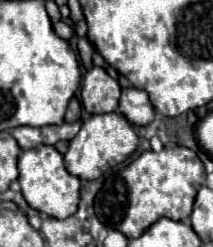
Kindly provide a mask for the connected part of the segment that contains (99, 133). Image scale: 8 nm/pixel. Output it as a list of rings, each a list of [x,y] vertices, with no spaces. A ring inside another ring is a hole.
[[[117,111],[103,113],[103,115],[91,115],[83,121],[81,131],[71,139],[69,151],[65,153],[67,171],[79,179],[97,179],[107,169],[123,163],[139,145],[139,137],[135,133],[135,127]]]

